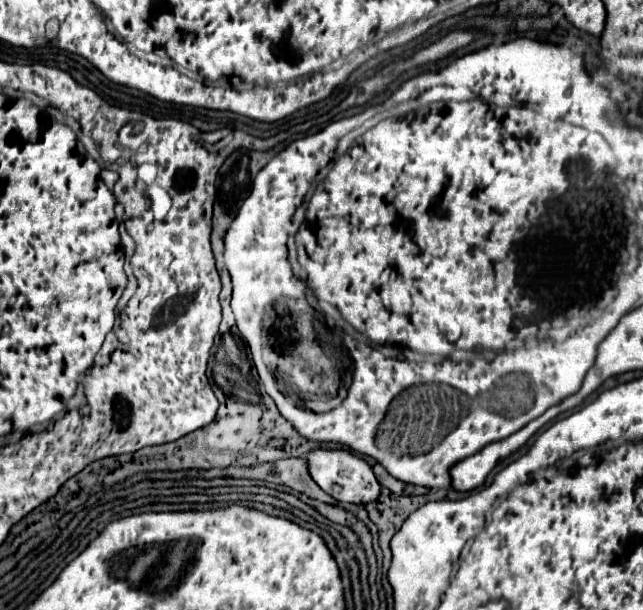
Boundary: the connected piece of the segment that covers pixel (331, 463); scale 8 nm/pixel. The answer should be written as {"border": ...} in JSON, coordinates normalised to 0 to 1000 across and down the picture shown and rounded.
{"border":[[[491,736],[479,746],[479,769],[485,785],[510,808],[516,811],[523,821],[538,821],[538,825],[563,825],[569,828],[572,821],[585,821],[585,811],[591,811],[594,795],[588,792],[588,785],[579,775],[579,766],[541,743],[541,739],[513,739],[513,736]]]}

